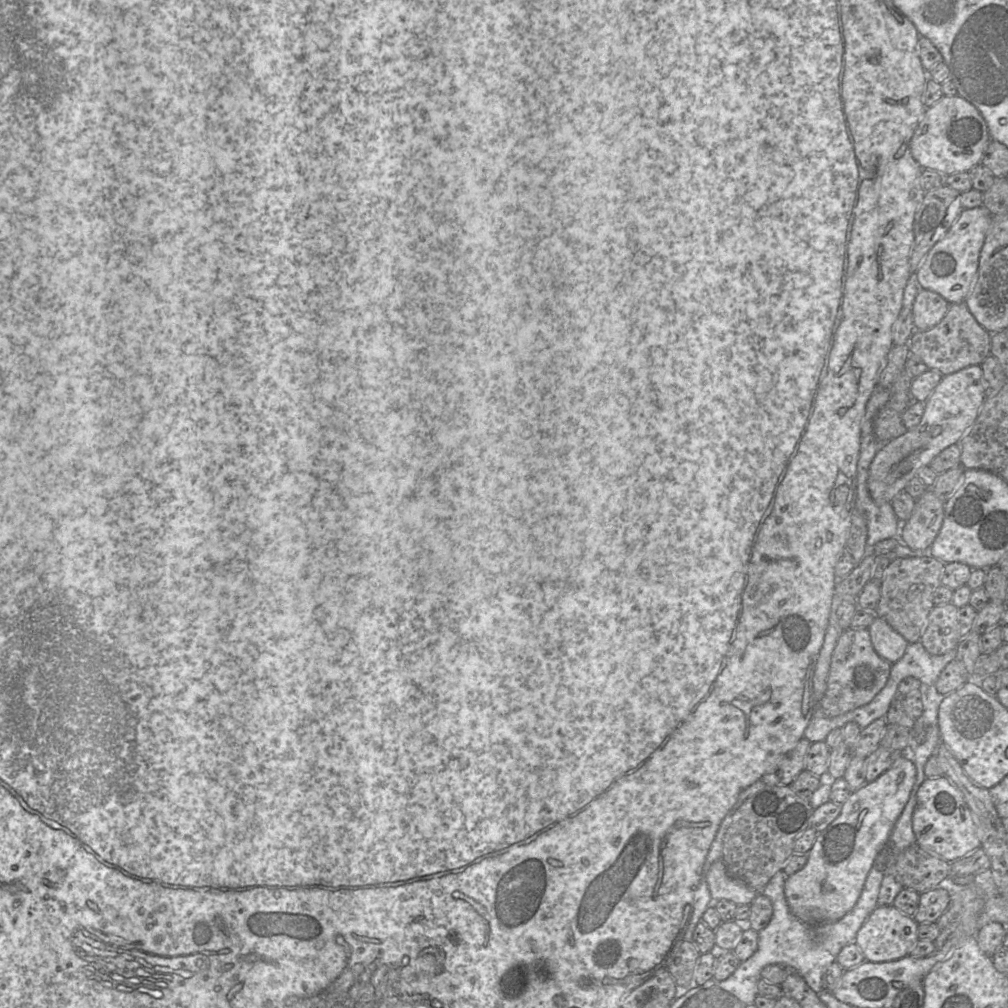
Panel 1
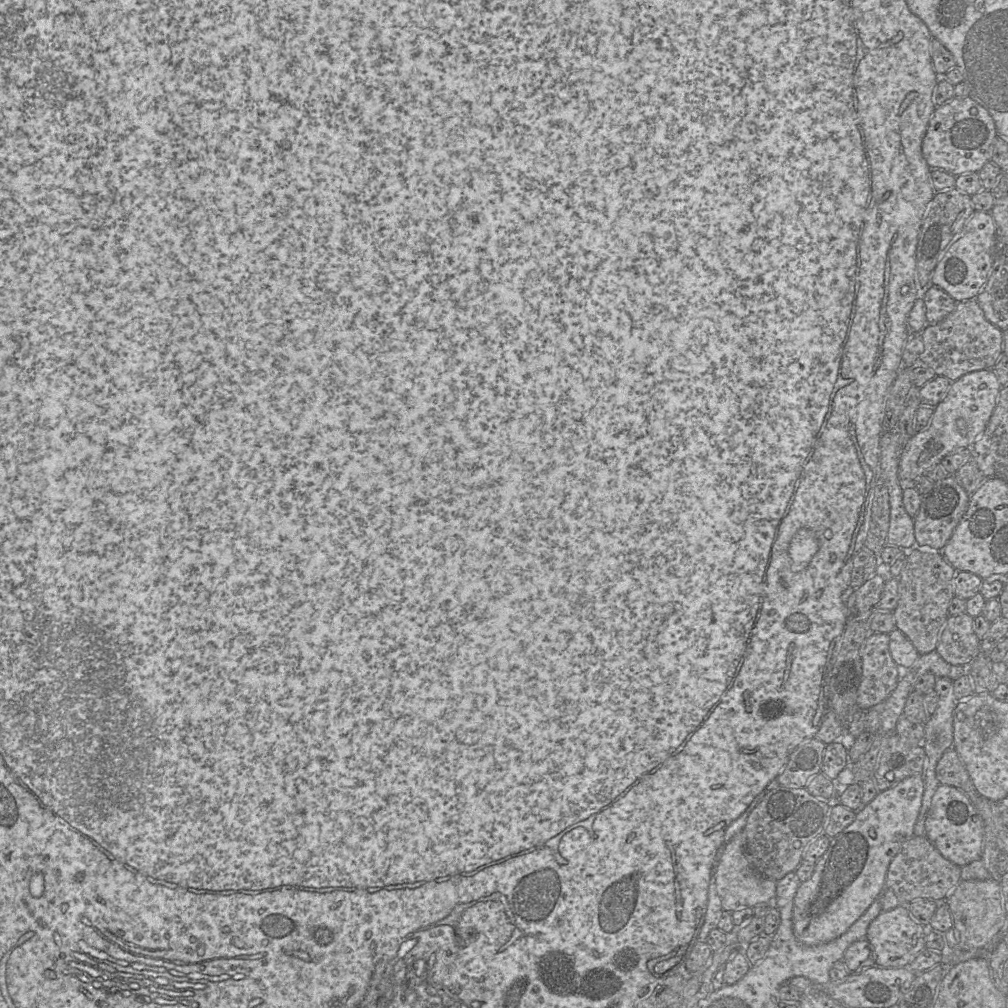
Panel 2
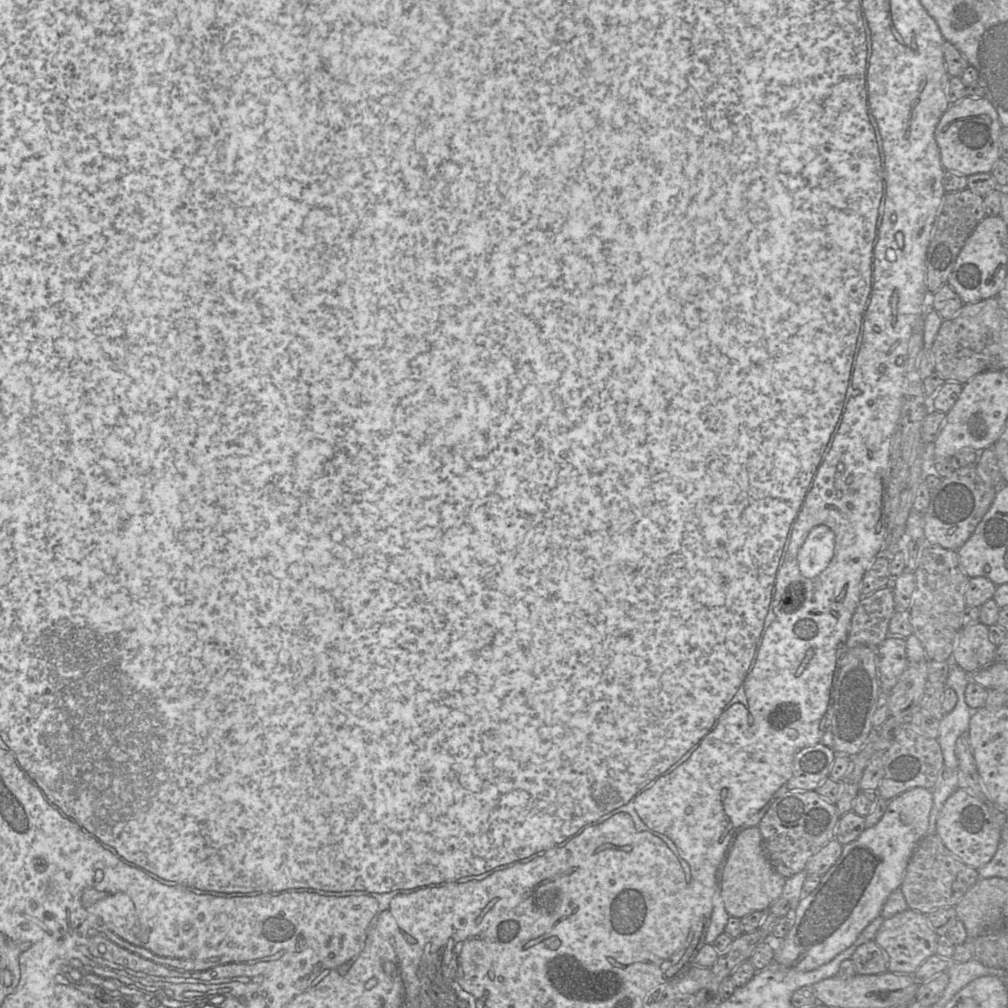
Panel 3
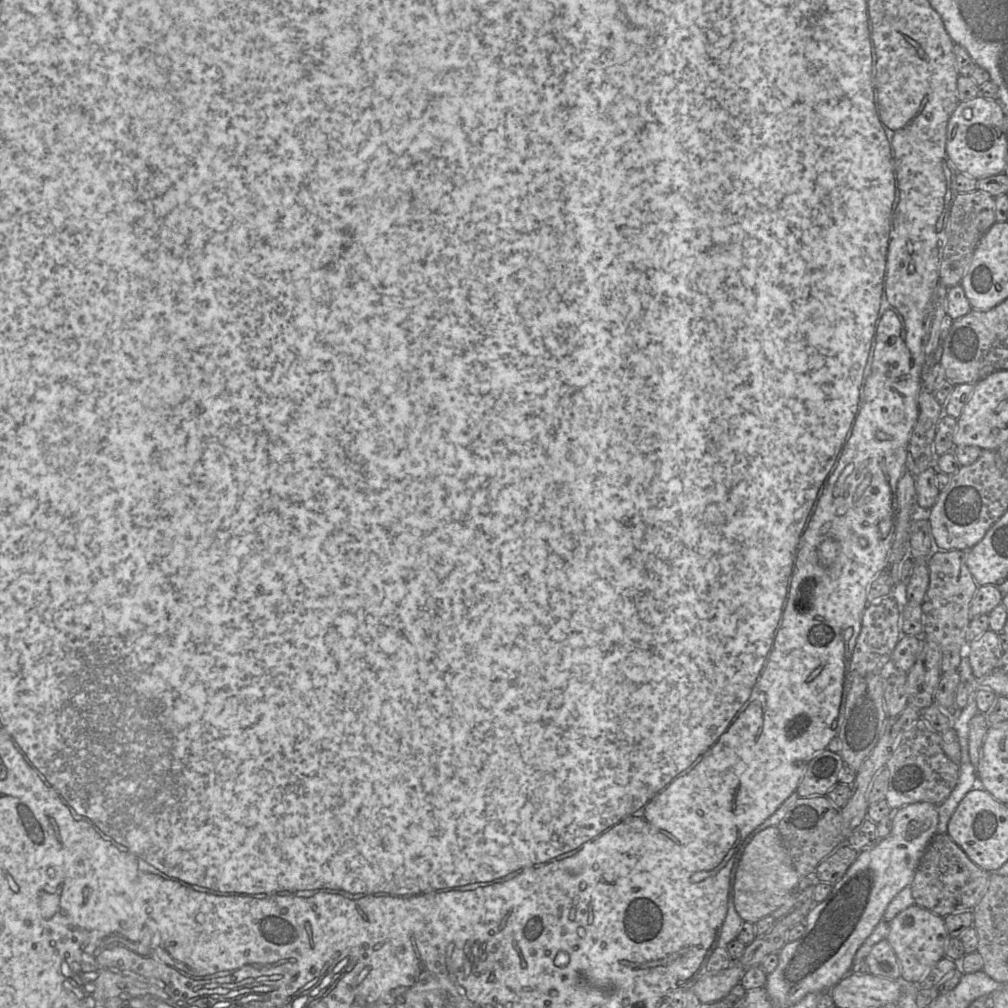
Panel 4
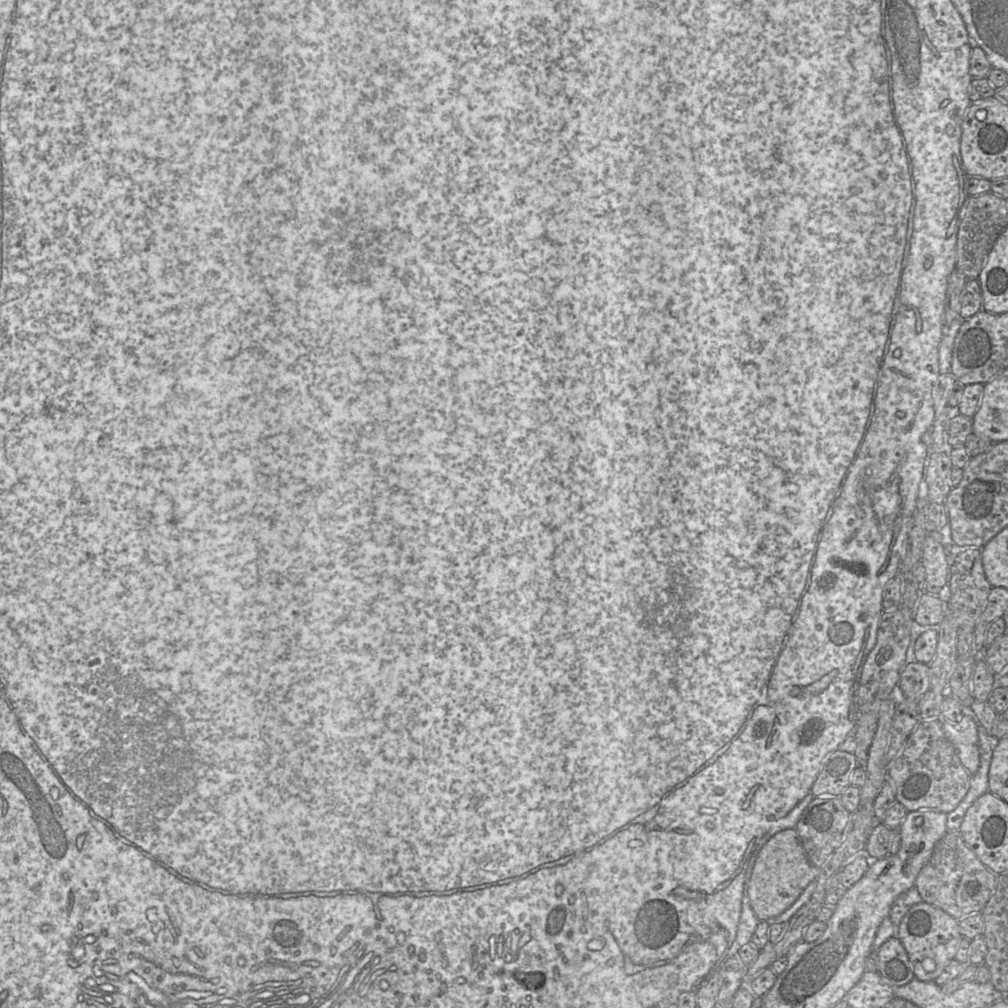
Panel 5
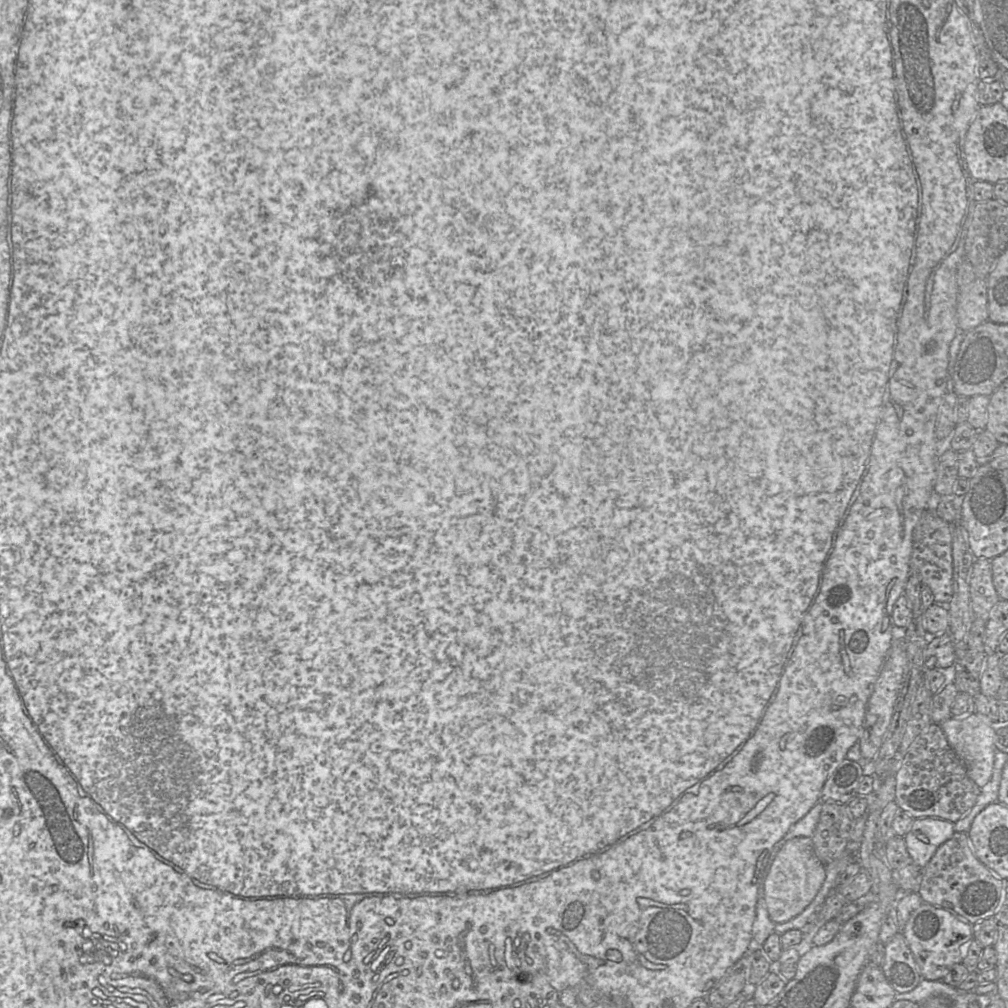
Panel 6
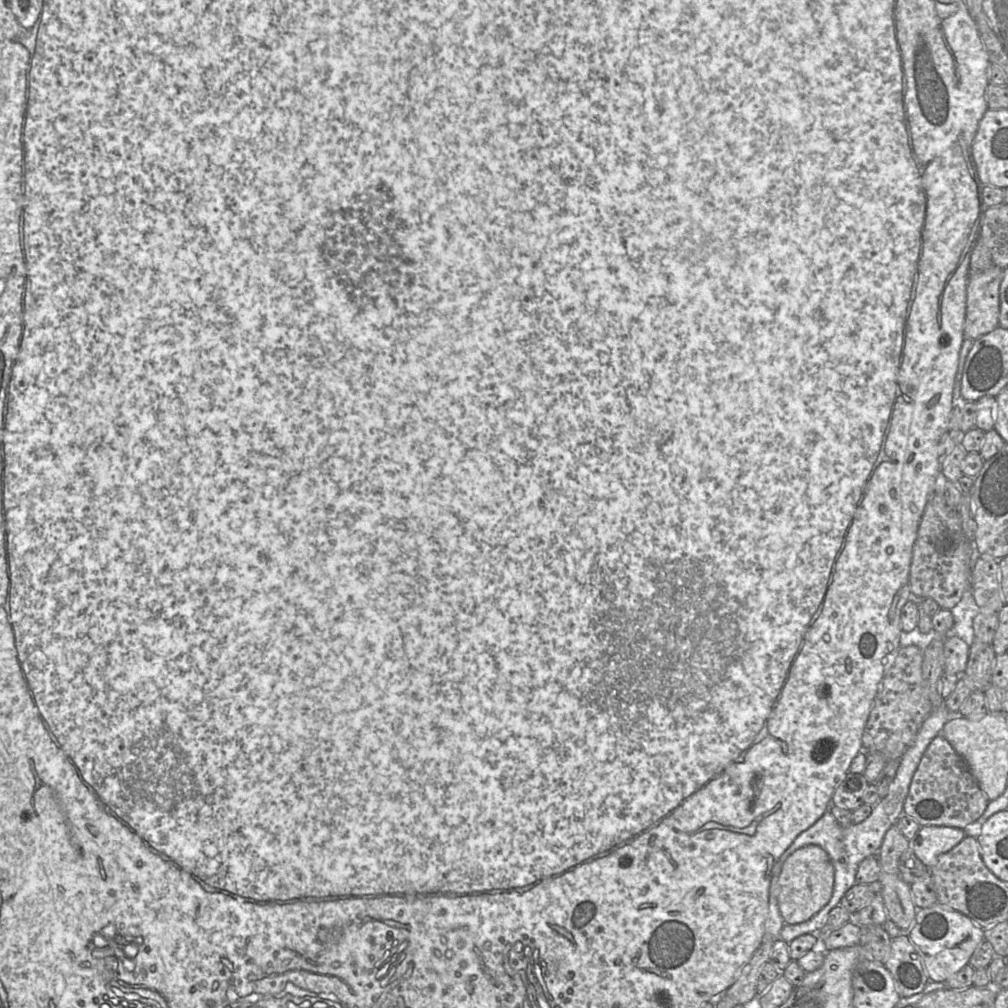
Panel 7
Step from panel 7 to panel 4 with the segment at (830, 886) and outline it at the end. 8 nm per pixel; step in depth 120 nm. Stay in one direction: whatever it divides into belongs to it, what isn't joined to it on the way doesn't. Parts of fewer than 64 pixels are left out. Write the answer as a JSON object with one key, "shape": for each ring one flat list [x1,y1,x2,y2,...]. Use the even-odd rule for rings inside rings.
{"shape":[[766,827,751,834,736,853,731,870,735,910,745,922,756,923,772,915,796,893,800,879,801,876,792,865,777,827]]}

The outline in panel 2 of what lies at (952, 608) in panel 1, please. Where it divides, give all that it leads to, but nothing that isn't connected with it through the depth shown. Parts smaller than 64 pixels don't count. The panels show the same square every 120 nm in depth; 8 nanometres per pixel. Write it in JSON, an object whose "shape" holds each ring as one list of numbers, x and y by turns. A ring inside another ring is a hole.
{"shape":[[964,613,949,616,935,652,952,665,969,664,981,653,980,640,973,630,973,617]]}

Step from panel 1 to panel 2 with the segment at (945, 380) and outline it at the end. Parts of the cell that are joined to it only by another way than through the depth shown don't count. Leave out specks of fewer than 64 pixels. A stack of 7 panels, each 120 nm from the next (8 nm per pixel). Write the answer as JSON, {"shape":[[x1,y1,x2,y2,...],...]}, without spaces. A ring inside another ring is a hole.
{"shape":[[991,369,968,373,951,384,946,397,934,407,927,429,912,435,899,456,898,477,901,483,911,483,925,475,948,454,961,448,970,448,985,430,995,409,1001,384]]}

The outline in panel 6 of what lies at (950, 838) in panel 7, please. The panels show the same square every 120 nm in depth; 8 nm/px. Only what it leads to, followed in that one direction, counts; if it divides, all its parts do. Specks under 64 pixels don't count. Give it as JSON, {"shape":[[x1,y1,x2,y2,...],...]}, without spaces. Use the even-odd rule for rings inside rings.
{"shape":[[924,817,914,819,903,838,913,863,923,868,939,846,949,840,955,832,952,822]]}

